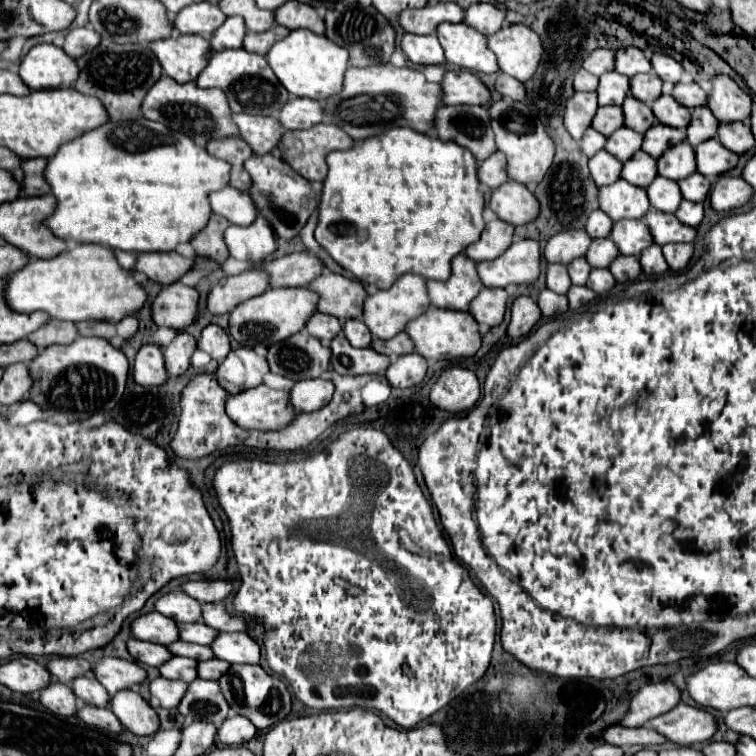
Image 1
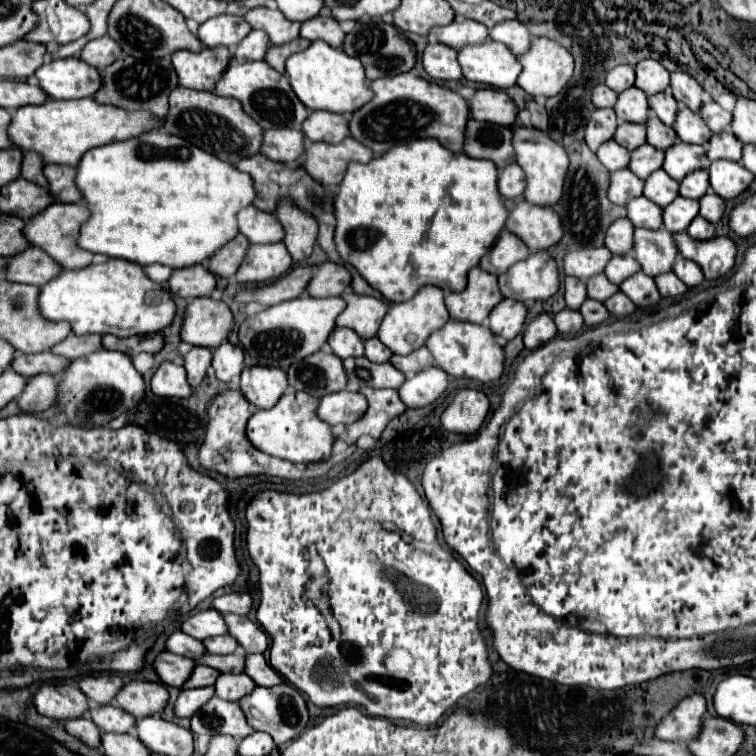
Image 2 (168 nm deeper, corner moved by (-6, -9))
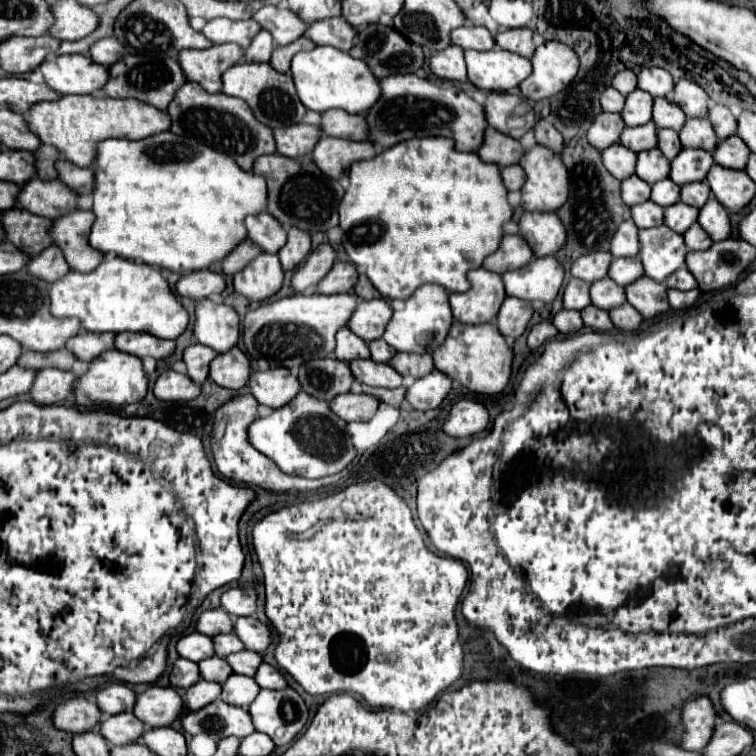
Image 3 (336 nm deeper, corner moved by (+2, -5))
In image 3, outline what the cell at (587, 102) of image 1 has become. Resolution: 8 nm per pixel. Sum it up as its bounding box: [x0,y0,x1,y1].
[588,112,624,148]

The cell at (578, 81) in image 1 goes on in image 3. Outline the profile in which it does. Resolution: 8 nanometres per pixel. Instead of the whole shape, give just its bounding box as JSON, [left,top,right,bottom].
[600,88,624,112]

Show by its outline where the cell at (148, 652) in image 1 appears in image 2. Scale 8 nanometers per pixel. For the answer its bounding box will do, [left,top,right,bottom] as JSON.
[152,652,194,688]

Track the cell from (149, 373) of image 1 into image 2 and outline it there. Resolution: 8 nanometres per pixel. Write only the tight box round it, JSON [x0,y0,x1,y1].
[150,362,192,398]

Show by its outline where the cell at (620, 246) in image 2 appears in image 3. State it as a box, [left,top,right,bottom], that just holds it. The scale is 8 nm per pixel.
[610,220,638,256]

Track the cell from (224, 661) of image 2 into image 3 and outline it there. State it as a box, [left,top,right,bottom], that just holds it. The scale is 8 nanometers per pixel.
[226,650,262,676]

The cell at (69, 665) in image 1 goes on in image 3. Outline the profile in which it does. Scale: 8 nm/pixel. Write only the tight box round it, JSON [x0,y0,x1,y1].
[96,684,136,716]

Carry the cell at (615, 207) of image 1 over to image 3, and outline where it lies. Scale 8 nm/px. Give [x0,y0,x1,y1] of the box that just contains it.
[632,200,664,228]

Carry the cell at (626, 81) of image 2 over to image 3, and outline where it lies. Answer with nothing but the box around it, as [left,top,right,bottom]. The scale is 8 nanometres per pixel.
[612,70,638,94]

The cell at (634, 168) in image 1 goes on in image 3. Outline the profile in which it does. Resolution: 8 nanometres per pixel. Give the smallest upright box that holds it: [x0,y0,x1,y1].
[652,178,680,208]

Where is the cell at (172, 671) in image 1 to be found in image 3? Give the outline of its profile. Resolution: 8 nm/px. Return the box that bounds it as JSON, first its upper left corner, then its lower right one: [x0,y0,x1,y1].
[198,656,234,684]

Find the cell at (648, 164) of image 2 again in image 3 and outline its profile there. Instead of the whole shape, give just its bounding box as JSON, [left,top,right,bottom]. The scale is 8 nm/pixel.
[636,150,670,184]

